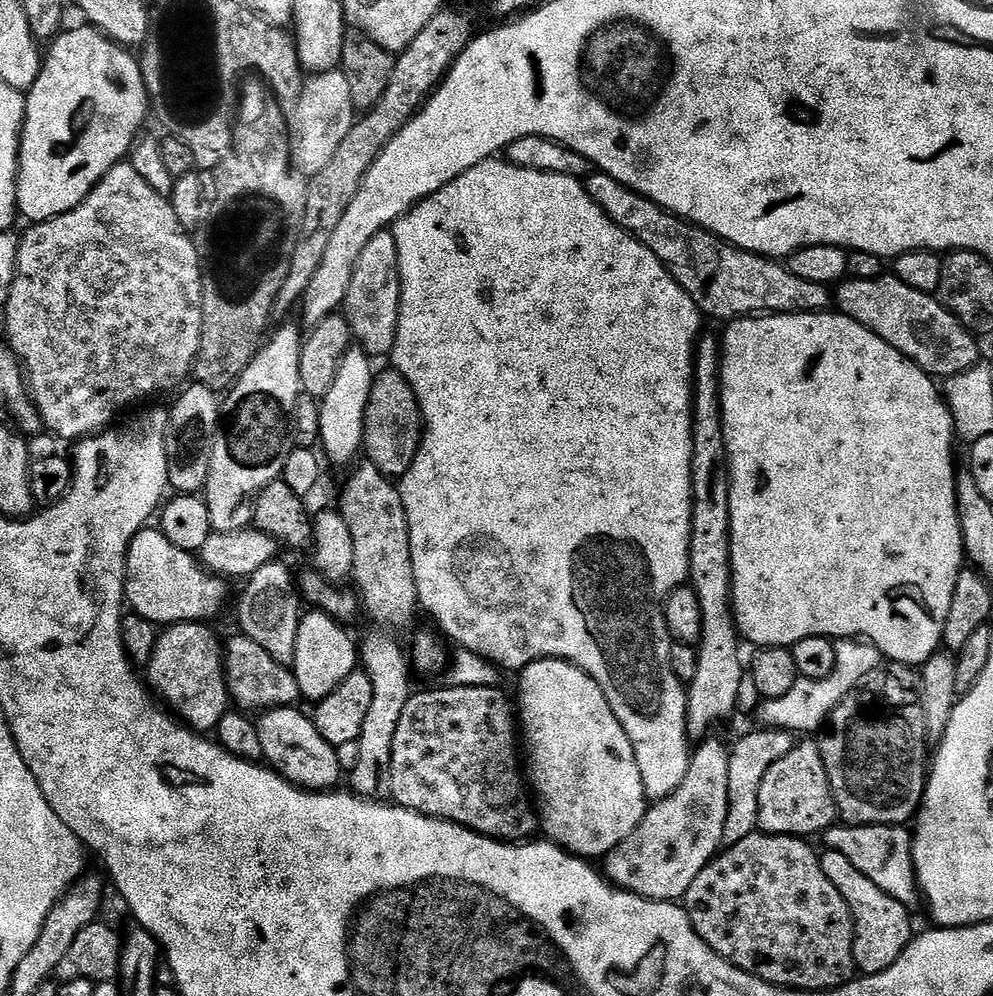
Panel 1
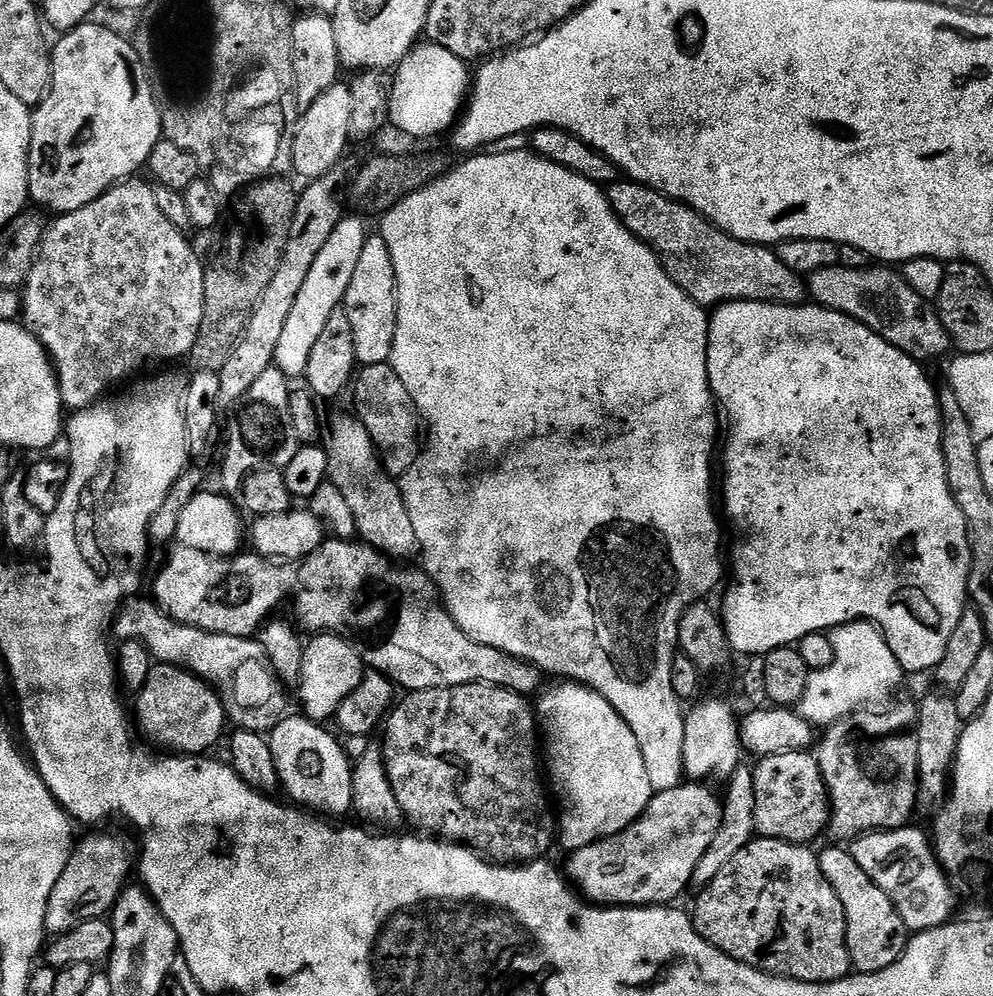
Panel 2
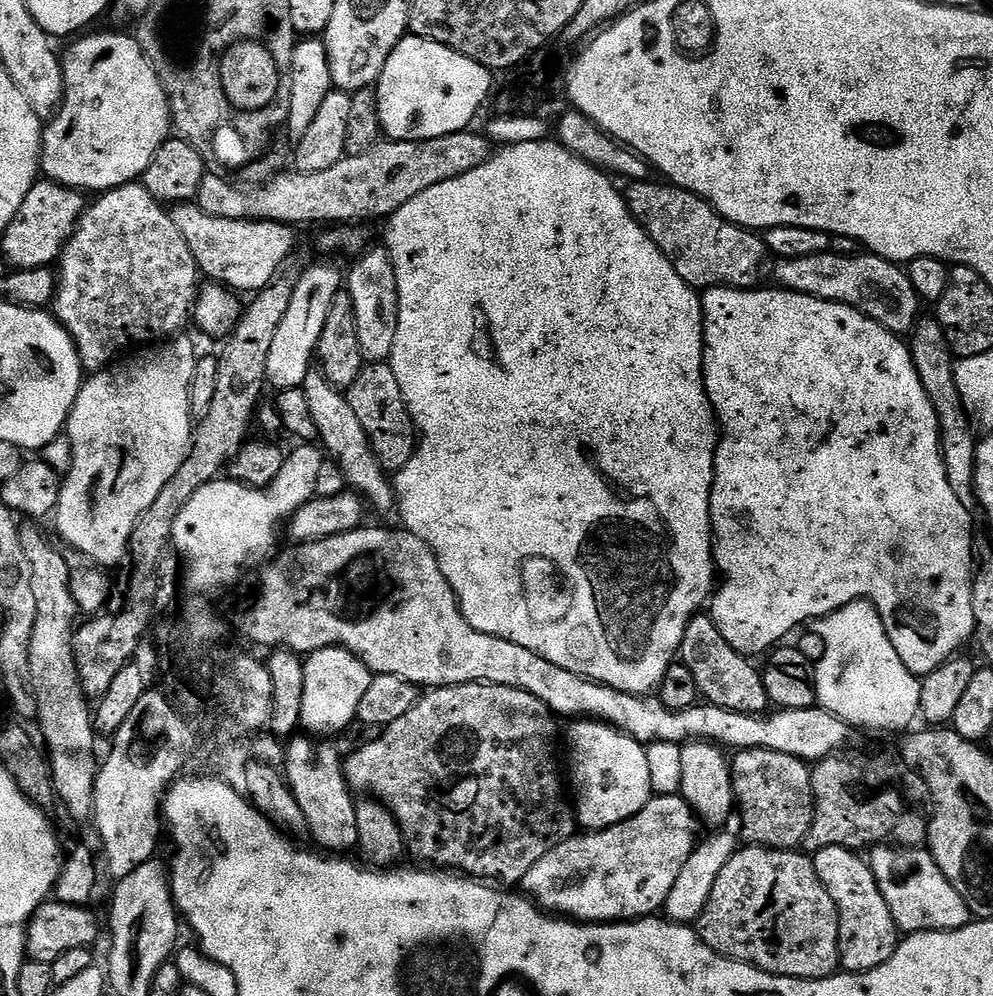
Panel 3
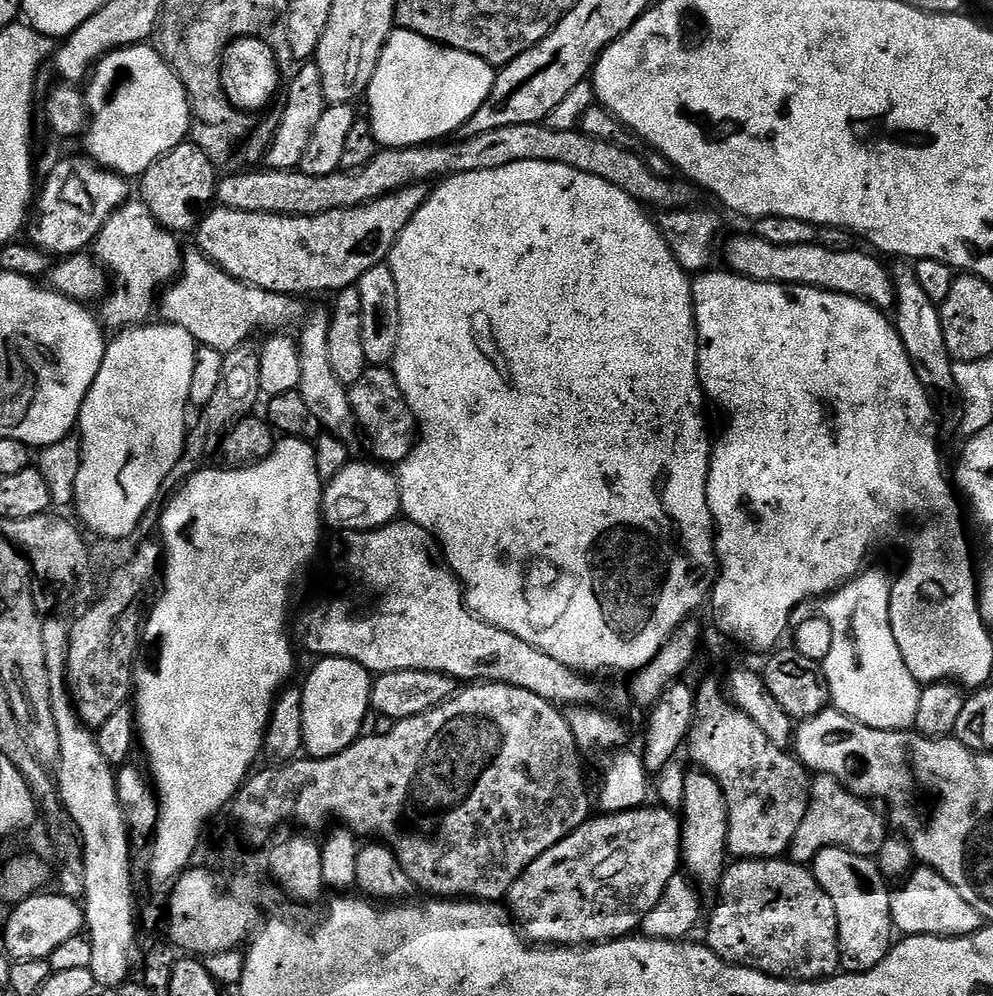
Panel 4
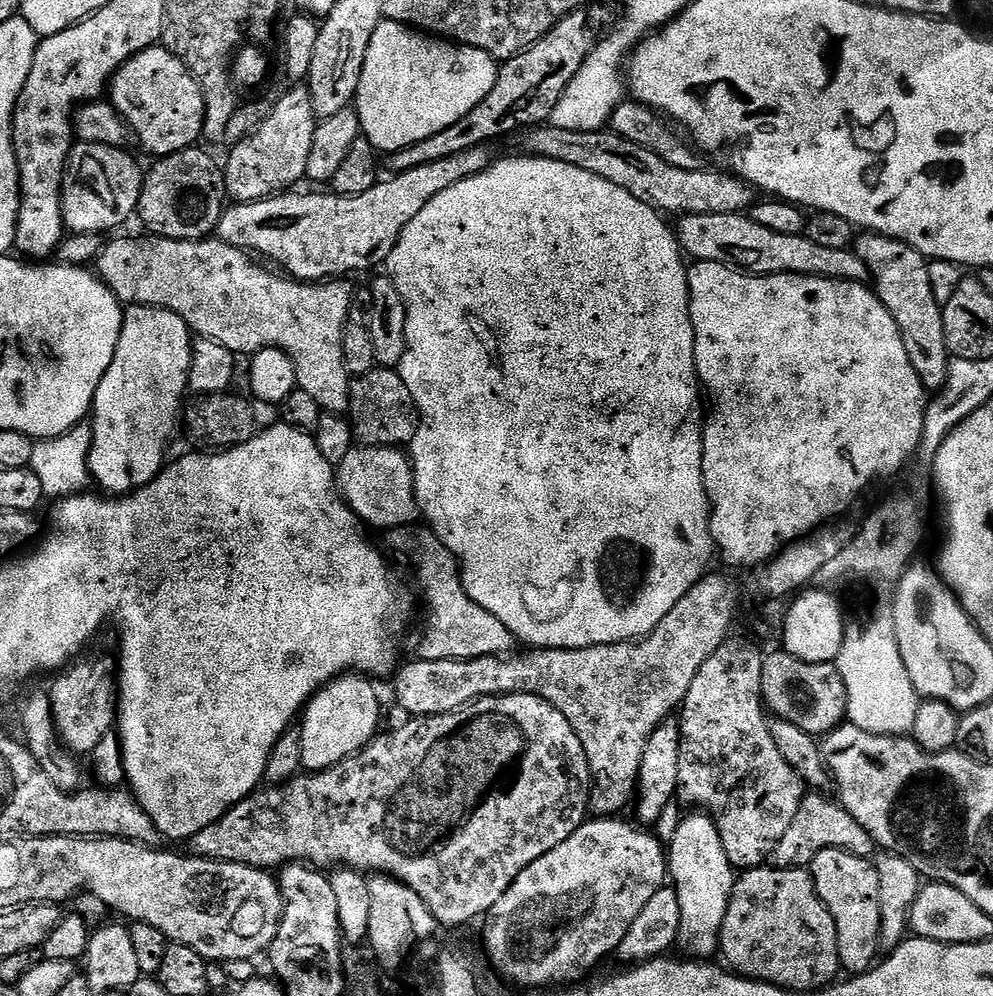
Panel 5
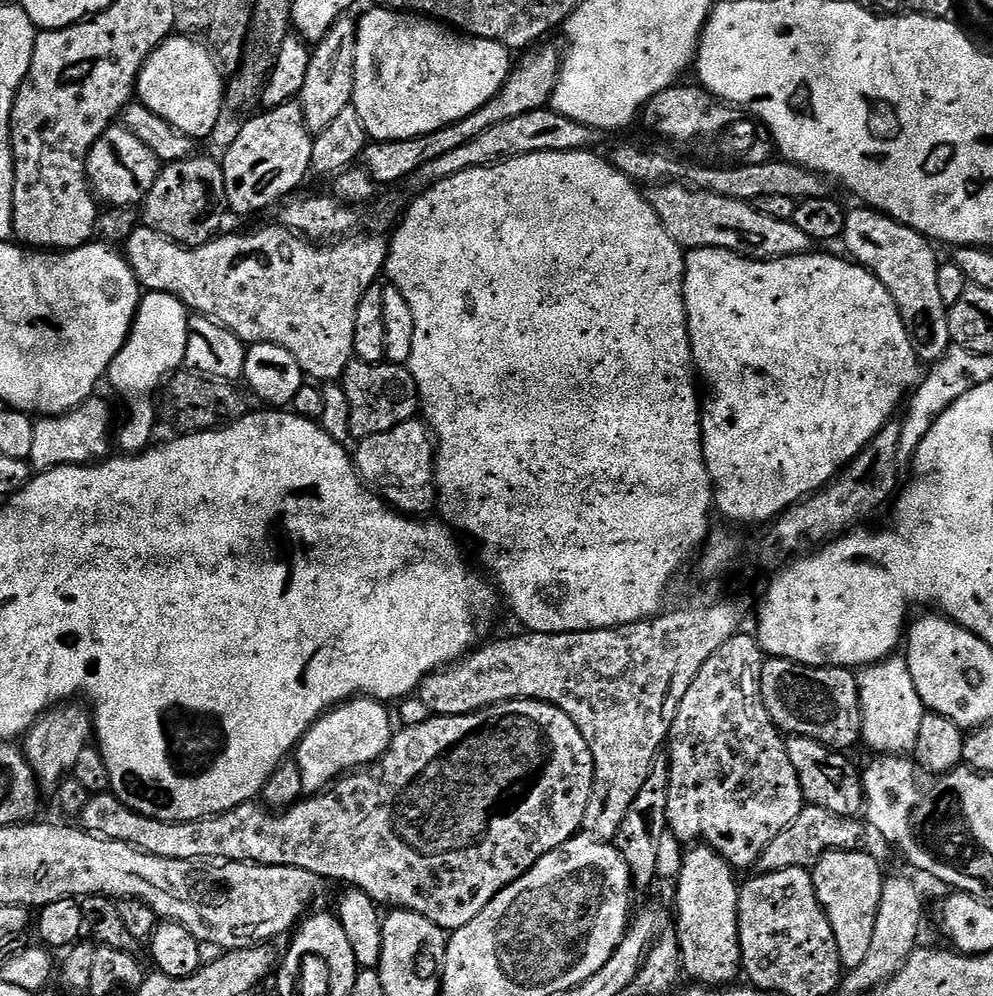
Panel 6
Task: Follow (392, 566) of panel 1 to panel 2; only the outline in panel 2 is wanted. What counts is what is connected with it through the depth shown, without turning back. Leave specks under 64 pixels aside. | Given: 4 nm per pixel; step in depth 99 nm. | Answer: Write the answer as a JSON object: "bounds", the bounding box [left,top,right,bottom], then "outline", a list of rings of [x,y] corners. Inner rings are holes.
{"bounds":[327,412,417,558],"outline":[[[340,412],[328,428],[328,475],[327,479],[346,498],[350,511],[354,513],[354,522],[359,539],[376,549],[382,556],[397,558],[408,556],[417,551],[414,522],[410,522],[410,510],[406,510],[401,485],[384,469],[374,442],[355,414]]]}

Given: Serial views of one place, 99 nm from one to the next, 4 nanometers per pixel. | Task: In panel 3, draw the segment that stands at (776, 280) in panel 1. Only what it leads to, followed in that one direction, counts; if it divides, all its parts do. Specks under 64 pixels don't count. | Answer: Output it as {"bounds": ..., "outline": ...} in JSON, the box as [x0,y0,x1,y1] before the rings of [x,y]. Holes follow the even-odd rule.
{"bounds":[622,179,769,290],"outline":[[[651,179],[629,183],[622,195],[632,217],[646,230],[654,246],[666,254],[682,282],[697,290],[754,288],[761,283],[760,267],[764,256],[769,255],[763,235],[719,216],[698,194],[667,182],[652,183]]]}

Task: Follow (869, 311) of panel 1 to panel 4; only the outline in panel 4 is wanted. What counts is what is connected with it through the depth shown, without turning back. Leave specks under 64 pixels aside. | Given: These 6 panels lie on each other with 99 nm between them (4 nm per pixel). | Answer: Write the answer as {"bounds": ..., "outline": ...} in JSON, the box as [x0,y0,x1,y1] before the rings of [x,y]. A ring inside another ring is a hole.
{"bounds":[722,234,896,310],"outline":[[[754,234],[736,236],[722,248],[722,256],[728,259],[727,267],[747,280],[771,284],[801,284],[853,296],[881,310],[895,309],[896,282],[893,273],[890,268],[888,272],[887,266],[883,264],[885,261],[879,255],[868,252],[857,250],[838,254],[834,250],[826,250],[818,242],[806,246],[774,246]]]}

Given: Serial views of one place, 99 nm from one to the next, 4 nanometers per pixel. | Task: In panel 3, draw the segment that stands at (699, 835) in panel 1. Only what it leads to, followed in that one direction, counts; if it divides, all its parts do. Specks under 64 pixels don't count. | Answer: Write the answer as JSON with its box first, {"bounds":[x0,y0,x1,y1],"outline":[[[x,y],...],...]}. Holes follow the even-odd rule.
{"bounds":[522,795,697,924],"outline":[[[653,795],[648,804],[634,814],[634,818],[626,818],[626,822],[618,822],[618,826],[610,826],[601,832],[573,834],[554,846],[550,854],[538,858],[538,862],[526,870],[522,881],[523,891],[549,913],[586,924],[610,924],[655,917],[663,909],[666,898],[670,898],[682,866],[686,866],[686,860],[690,858],[693,848],[697,847],[696,828],[696,813],[683,796]]]}

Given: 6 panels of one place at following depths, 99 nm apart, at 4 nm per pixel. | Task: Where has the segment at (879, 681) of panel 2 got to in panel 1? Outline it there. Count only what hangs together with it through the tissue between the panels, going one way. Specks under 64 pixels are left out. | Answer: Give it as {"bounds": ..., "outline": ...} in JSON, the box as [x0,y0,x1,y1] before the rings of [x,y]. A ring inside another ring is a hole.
{"bounds":[760,638,882,732],"outline":[[[840,638],[835,641],[836,657],[834,658],[834,670],[830,670],[830,678],[821,680],[796,679],[794,687],[782,698],[764,700],[761,703],[760,716],[765,720],[767,727],[772,730],[782,732],[816,732],[828,723],[828,716],[855,688],[872,673],[875,668],[879,668],[882,657],[879,650],[874,645],[869,644],[863,638]]]}

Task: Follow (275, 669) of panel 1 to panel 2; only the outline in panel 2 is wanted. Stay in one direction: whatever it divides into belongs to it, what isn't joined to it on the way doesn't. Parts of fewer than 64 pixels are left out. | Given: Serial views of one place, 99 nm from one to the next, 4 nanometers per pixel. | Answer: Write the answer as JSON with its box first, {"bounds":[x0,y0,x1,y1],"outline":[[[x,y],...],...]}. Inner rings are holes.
{"bounds":[114,598,289,734],"outline":[[[129,598],[125,600],[119,611],[115,613],[114,632],[117,632],[117,637],[120,640],[141,640],[146,646],[146,650],[152,655],[153,661],[173,664],[176,668],[184,668],[187,672],[195,674],[199,680],[205,680],[219,694],[225,717],[231,723],[233,720],[237,729],[268,734],[276,727],[277,722],[284,719],[289,711],[289,693],[280,680],[280,675],[274,670],[274,666],[270,666],[270,658],[263,646],[260,645],[259,639],[251,636],[207,632],[201,628],[180,624],[165,615],[151,599],[140,599]]]}

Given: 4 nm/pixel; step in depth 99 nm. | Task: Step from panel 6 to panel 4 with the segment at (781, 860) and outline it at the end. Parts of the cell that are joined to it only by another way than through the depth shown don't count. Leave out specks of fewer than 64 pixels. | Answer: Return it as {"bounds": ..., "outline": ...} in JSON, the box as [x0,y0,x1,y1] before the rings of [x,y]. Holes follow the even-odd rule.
{"bounds":[787,774,890,866],"outline":[[[820,774],[811,781],[806,818],[802,818],[798,825],[787,855],[793,864],[805,866],[811,865],[815,856],[827,848],[841,848],[874,858],[882,850],[882,842],[889,838],[890,825],[885,813],[875,803],[854,795],[845,784],[838,782],[838,778]]]}

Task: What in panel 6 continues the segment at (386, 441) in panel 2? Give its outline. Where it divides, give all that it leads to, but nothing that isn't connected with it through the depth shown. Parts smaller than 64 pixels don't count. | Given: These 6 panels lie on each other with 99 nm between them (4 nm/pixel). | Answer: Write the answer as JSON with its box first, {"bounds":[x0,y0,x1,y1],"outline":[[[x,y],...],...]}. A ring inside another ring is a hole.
{"bounds":[342,362,413,442],"outline":[[[353,362],[348,365],[342,377],[343,396],[350,412],[350,430],[352,440],[359,442],[374,434],[386,434],[402,422],[413,419],[412,404],[400,385],[400,380],[387,363],[361,364]]]}

